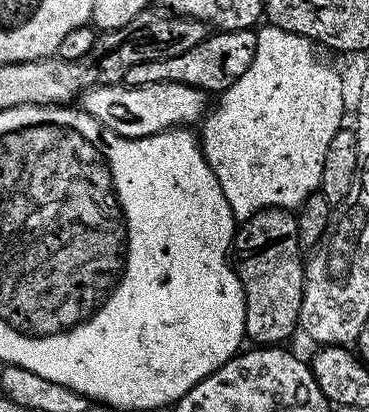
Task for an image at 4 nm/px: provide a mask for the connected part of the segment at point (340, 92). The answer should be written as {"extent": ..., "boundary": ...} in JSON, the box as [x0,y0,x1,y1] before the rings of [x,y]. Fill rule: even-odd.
{"extent":[198,23,345,223],"boundary":[[[271,23],[261,24],[255,30],[255,35],[256,50],[250,67],[246,67],[246,72],[232,85],[223,90],[225,93],[221,95],[220,102],[216,105],[216,110],[214,110],[214,105],[211,112],[203,118],[198,129],[200,149],[204,153],[206,163],[210,167],[210,171],[214,171],[214,175],[222,187],[222,195],[226,195],[226,203],[230,203],[230,211],[233,217],[240,223],[247,221],[249,217],[253,217],[260,209],[295,210],[311,193],[317,192],[322,183],[322,163],[326,163],[326,150],[330,148],[330,139],[334,139],[336,132],[345,124],[344,81],[340,78],[338,70],[331,69],[326,62],[320,61],[319,55],[316,54],[317,46],[313,42],[309,41],[307,37],[280,29],[277,25]]]}

